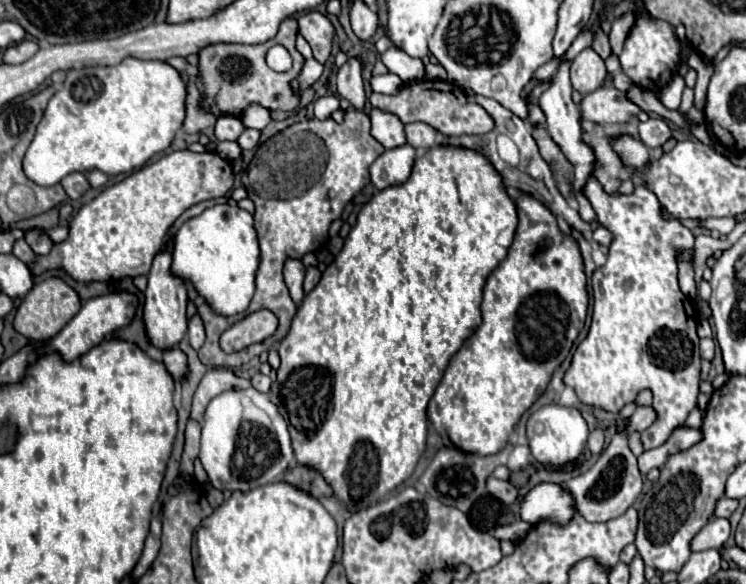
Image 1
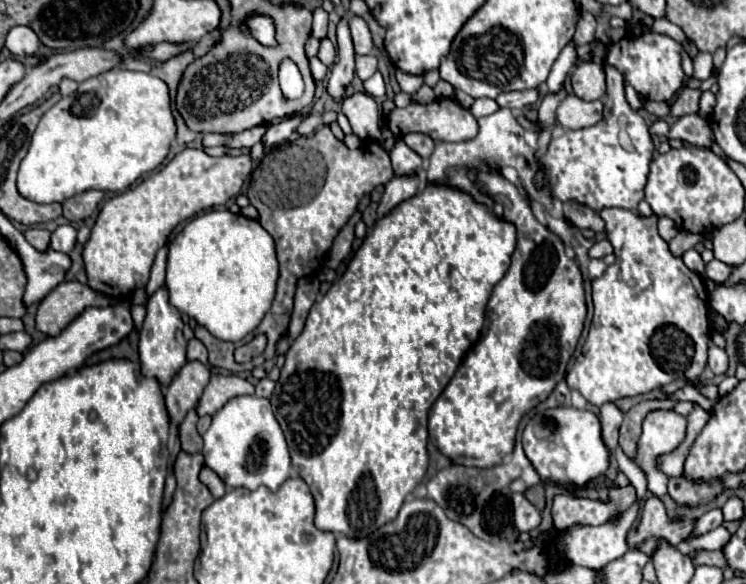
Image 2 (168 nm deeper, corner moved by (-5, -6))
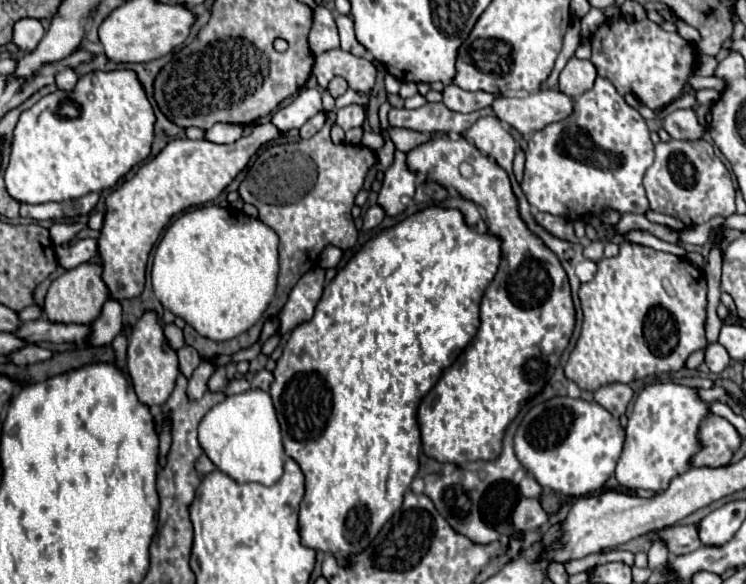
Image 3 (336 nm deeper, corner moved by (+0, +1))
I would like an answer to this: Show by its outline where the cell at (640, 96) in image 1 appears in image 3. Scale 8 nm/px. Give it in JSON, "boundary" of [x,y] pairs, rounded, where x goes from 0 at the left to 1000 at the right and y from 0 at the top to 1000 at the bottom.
{"boundary":[[[767,98],[748,132],[748,152],[764,166],[775,166],[794,152],[799,135],[799,115],[786,101]]]}

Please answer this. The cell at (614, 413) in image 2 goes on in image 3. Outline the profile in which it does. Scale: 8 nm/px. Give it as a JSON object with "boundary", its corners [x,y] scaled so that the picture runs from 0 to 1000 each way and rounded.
{"boundary":[[[818,656],[818,659],[810,659],[804,663],[799,673],[796,673],[796,687],[802,693],[807,693],[810,700],[815,700],[823,714],[831,714],[836,711],[845,683],[847,683],[850,670],[845,666],[845,659],[836,659],[836,656]]]}

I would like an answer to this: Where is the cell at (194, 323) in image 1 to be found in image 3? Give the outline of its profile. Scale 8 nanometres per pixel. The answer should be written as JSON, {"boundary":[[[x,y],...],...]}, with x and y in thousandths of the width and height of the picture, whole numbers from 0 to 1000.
{"boundary":[[[252,591],[244,594],[244,598],[239,598],[236,608],[239,608],[239,625],[241,625],[244,642],[247,642],[249,649],[255,649],[257,635],[260,635],[260,632],[265,628],[265,622],[268,622],[268,608],[263,604],[260,594],[252,594]]]}

